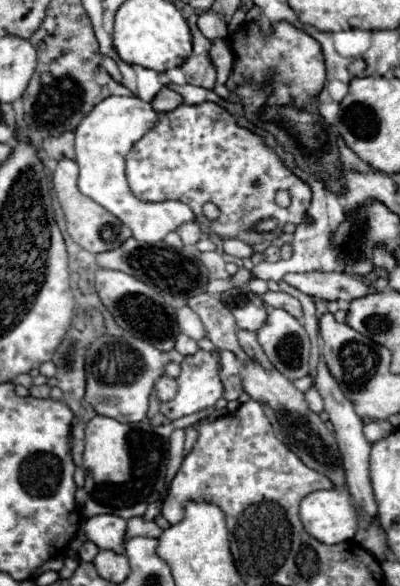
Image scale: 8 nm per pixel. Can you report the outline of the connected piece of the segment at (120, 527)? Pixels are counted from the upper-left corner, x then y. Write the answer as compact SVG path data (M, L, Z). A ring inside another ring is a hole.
M99 514L81 524L81 532L101 550L123 552L127 522L115 514Z

